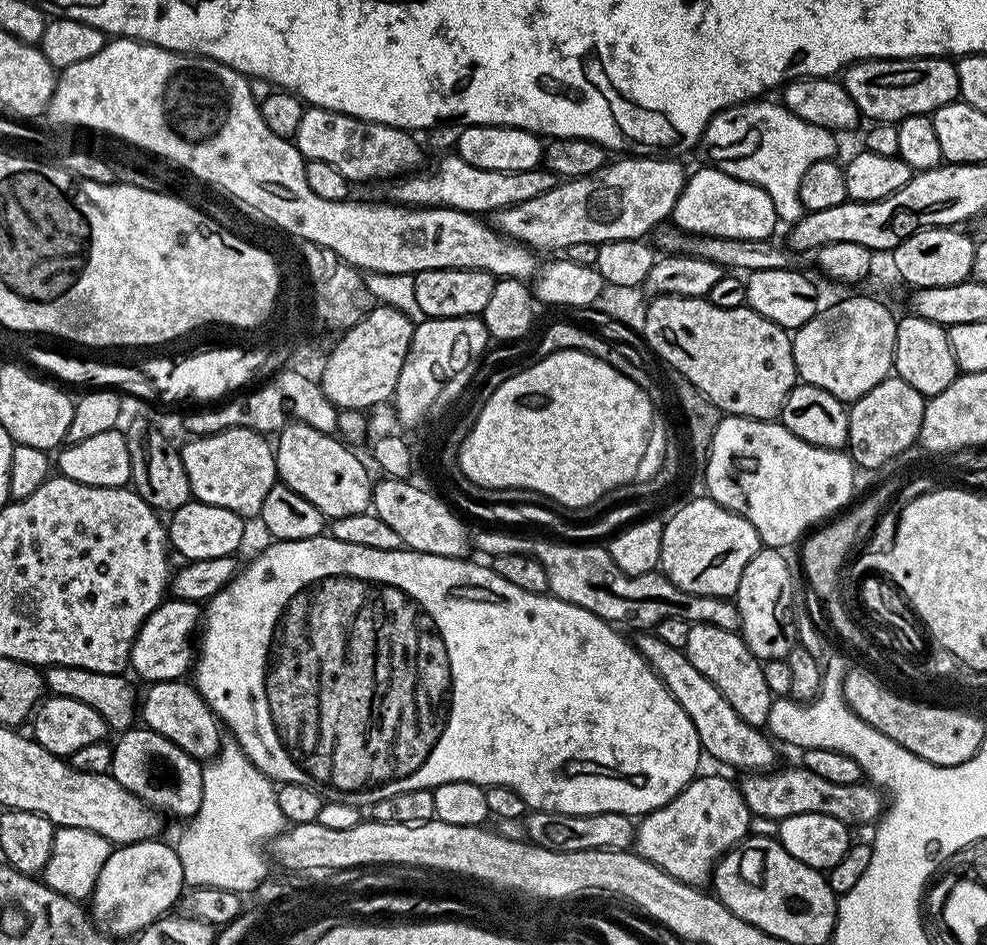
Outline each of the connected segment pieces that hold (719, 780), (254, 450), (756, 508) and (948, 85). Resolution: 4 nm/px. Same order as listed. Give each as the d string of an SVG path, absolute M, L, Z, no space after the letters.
M697 775L666 806L639 817L634 841L636 855L654 862L666 874L697 886L711 881L720 857L745 839L750 832L748 827L754 823L735 779L704 775Z
M227 428L209 436L192 436L180 448L182 466L186 466L186 478L190 478L190 490L195 499L210 506L222 506L222 510L234 510L245 518L259 517L266 494L277 484L276 453L269 437L263 432L245 428Z
M725 415L723 419L718 422L717 429L714 430L712 444L709 446L707 461L702 469L704 469L704 484L708 487L706 492L710 499L721 504L726 510L730 510L734 514L746 518L746 522L750 522L750 526L754 526L754 530L758 534L758 538L763 547L779 548L781 550L787 549L787 544L794 543L796 539L799 541L805 533L815 529L821 522L827 521L829 518L835 517L841 510L847 509L854 500L852 491L856 488L856 475L858 475L858 469L856 465L853 464L852 458L848 455L847 451L838 448L814 446L810 442L798 438L786 425L776 420L755 420L754 418L746 418L745 416L729 415Z
M915 56L909 60L857 60L842 72L842 83L861 117L881 124L896 124L908 116L927 116L960 99L958 70L951 59L942 56Z

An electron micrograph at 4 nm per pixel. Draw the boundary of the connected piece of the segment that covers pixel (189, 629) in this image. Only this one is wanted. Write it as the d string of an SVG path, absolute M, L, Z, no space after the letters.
M175 598L165 599L164 603L146 618L146 622L142 622L134 638L134 646L128 659L131 671L136 671L145 682L153 684L163 680L183 681L194 668L194 641L201 624L201 605Z

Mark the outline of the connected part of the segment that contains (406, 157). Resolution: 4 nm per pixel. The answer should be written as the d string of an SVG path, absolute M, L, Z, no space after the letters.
M308 106L302 114L302 122L298 122L294 143L305 160L327 162L328 165L335 166L349 182L356 183L357 180L364 184L367 180L392 182L415 173L421 167L419 164L423 162L424 156L412 136L415 135L403 128Z

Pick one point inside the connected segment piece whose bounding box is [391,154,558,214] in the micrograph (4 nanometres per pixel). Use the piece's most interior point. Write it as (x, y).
(453, 184)

